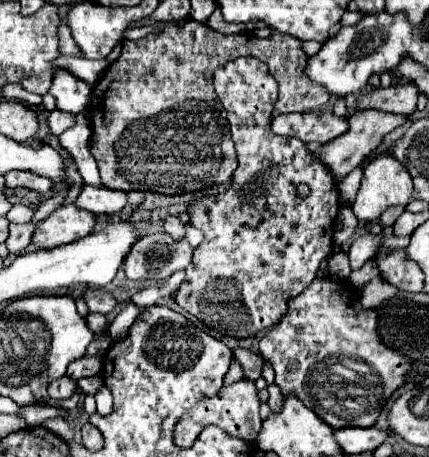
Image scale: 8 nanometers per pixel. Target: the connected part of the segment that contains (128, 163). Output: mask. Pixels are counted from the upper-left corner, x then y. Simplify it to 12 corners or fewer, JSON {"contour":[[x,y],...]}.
{"contour":[[193,18],[123,42],[85,110],[111,190],[181,194],[237,168],[213,72],[321,108],[299,38]]}

